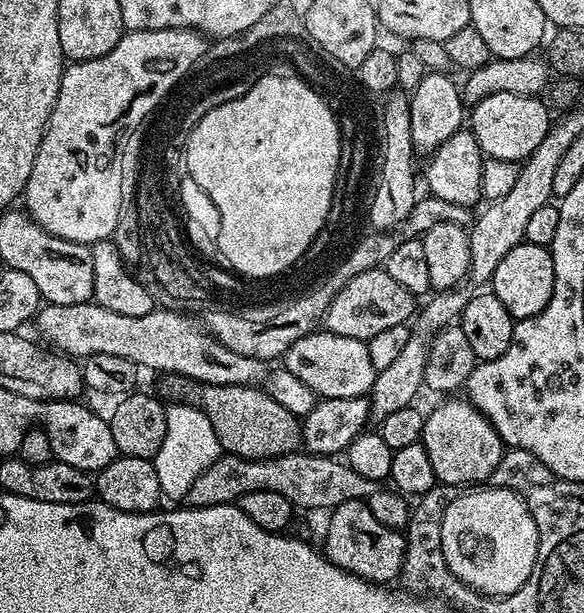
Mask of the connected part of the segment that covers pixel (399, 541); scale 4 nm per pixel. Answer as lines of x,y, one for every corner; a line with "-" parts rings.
348,501
336,505
328,517
329,526
325,529
323,552
330,563
374,583
389,583
392,582
389,581
392,577
393,580
400,578
401,568
405,562
407,540
404,532
383,527
383,523
379,523
379,519
371,515
365,501

